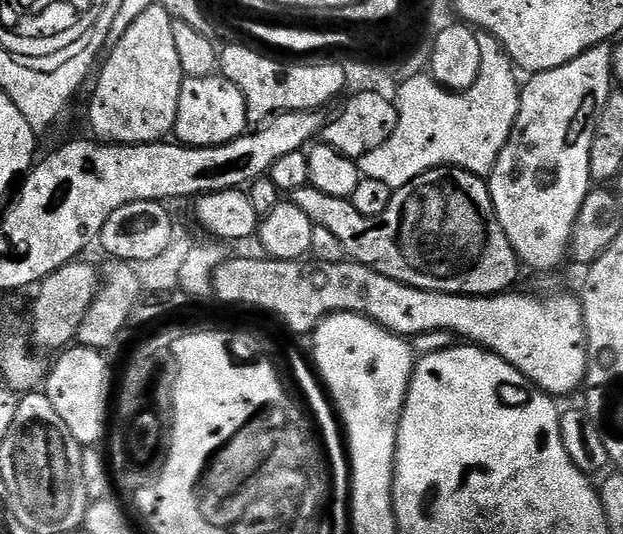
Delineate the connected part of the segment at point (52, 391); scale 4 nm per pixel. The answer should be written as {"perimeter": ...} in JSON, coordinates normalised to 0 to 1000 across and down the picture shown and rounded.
{"perimeter":[[[112,648],[90,669],[91,674],[75,697],[75,710],[69,719],[69,732],[77,742],[82,760],[101,783],[108,805],[114,805],[119,820],[132,835],[156,835],[169,816],[169,785],[178,779],[178,727],[175,734],[175,682],[169,676],[170,661],[154,652],[133,652],[128,648]]]}

